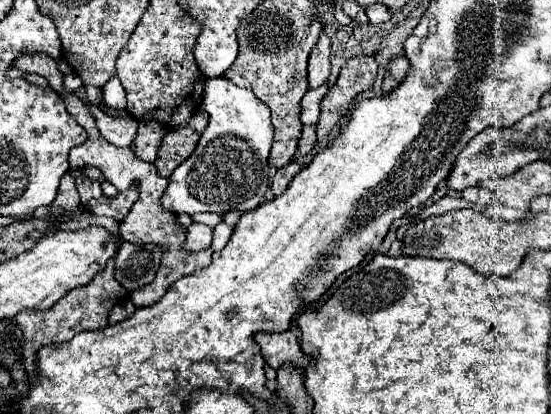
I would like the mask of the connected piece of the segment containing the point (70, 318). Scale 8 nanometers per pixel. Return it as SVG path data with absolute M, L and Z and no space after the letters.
M108 261L106 269L100 271L90 285L84 285L80 289L72 289L66 297L62 297L52 309L46 311L20 311L16 315L16 323L22 329L22 347L24 347L24 367L26 373L32 373L36 369L36 353L40 347L50 343L64 343L70 339L70 335L78 335L88 329L98 329L108 325L108 315L116 303L124 303L128 299L128 293L118 285L114 279L114 261Z

